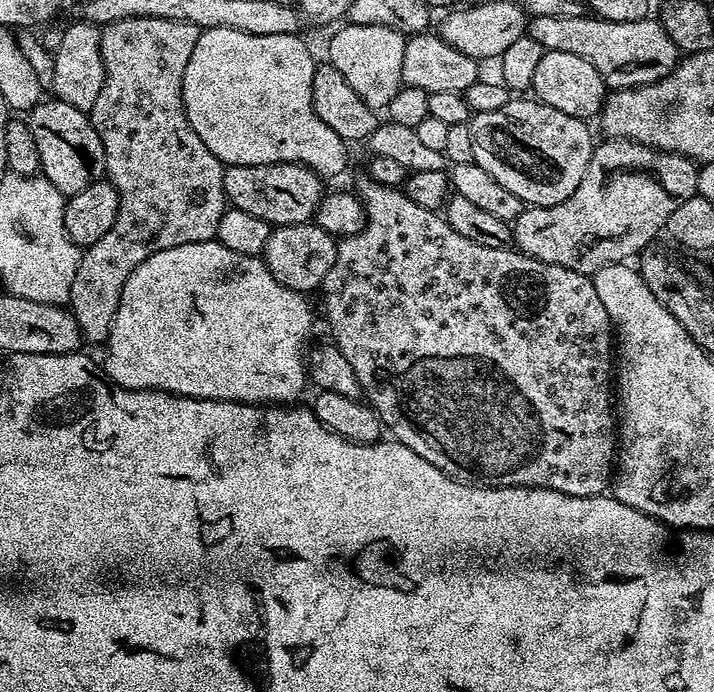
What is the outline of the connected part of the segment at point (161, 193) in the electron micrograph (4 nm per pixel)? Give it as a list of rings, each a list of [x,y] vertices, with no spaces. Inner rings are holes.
[[[135,16],[134,18],[122,18],[113,24],[106,24],[100,28],[100,53],[104,63],[104,81],[101,93],[98,94],[98,102],[94,102],[90,119],[94,130],[98,130],[98,138],[102,138],[102,150],[104,151],[104,170],[109,184],[116,187],[116,196],[120,199],[118,206],[118,218],[98,242],[94,242],[89,248],[83,249],[78,266],[78,274],[74,274],[74,282],[70,286],[70,298],[68,304],[70,311],[80,327],[81,337],[92,344],[103,345],[110,334],[110,326],[114,322],[114,314],[118,310],[118,302],[122,298],[122,290],[126,286],[126,278],[150,258],[150,254],[158,254],[158,250],[170,250],[174,246],[186,246],[190,242],[206,242],[216,239],[218,222],[222,218],[228,199],[222,186],[225,164],[210,150],[206,150],[206,142],[194,134],[194,126],[190,126],[188,115],[184,109],[184,75],[186,74],[186,62],[190,62],[190,54],[194,54],[194,46],[198,42],[201,29],[198,26],[190,26],[190,22],[174,22],[170,18],[154,18],[153,16]]]

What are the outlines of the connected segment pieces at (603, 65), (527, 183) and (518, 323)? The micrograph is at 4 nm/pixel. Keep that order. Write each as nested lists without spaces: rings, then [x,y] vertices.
[[[595,14],[578,18],[534,16],[529,19],[527,35],[532,36],[534,42],[542,42],[549,52],[578,54],[578,58],[586,58],[586,62],[598,70],[605,85],[612,90],[637,88],[658,82],[676,69],[682,56],[656,18],[638,22],[610,22]]]
[[[509,98],[499,110],[478,112],[469,119],[474,160],[506,190],[518,194],[526,206],[554,206],[578,190],[594,139],[585,121],[562,114],[562,110],[554,110],[554,106],[541,104],[535,98],[524,99],[528,98]]]
[[[364,178],[358,187],[358,195],[364,204],[364,227],[352,236],[343,237],[336,245],[336,257],[334,266],[330,266],[330,272],[326,274],[322,285],[324,292],[324,316],[328,319],[328,328],[332,331],[331,339],[338,350],[342,350],[342,358],[350,362],[350,370],[354,370],[354,378],[358,378],[365,401],[375,410],[380,417],[380,423],[390,431],[391,439],[399,444],[410,446],[418,458],[426,458],[430,466],[438,466],[450,478],[454,478],[463,484],[476,484],[480,488],[549,488],[558,490],[562,494],[571,496],[603,496],[609,491],[614,480],[614,461],[618,456],[618,420],[614,415],[614,329],[612,319],[606,314],[606,306],[598,299],[598,290],[594,290],[594,282],[590,276],[578,274],[578,270],[566,270],[566,266],[558,266],[550,262],[535,260],[515,247],[495,248],[494,246],[478,246],[478,242],[470,242],[470,238],[462,238],[454,226],[448,224],[447,219],[440,212],[431,212],[418,202],[414,202],[407,191],[400,188],[388,188],[385,184],[379,184],[371,178]]]

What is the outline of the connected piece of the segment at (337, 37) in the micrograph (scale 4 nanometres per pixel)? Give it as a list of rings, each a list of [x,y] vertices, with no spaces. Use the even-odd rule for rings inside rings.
[[[345,23],[340,27],[335,29],[337,32],[328,40],[327,63],[342,73],[342,78],[350,82],[354,94],[358,94],[358,98],[362,98],[366,106],[377,110],[387,109],[390,98],[394,98],[394,94],[398,94],[398,90],[404,84],[402,78],[402,54],[406,39],[404,33],[390,30],[390,26]]]

